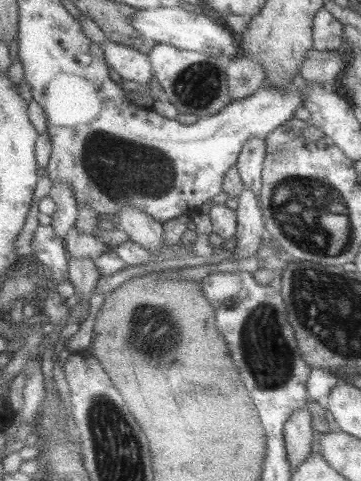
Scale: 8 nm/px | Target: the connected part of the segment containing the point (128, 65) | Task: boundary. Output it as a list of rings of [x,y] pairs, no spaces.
[[[108,40],[104,44],[104,49],[106,62],[121,79],[132,80],[141,85],[152,81],[153,69],[147,52]]]

